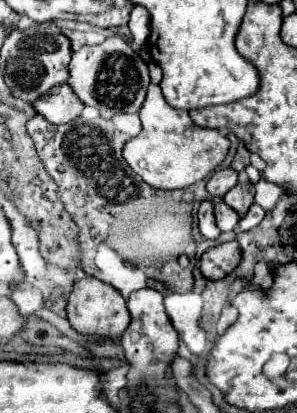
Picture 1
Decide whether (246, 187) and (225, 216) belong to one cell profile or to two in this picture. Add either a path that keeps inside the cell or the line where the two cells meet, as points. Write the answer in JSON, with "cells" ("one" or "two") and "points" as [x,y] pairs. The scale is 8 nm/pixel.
{"cells":"two","points":[[222,200],[228,206],[230,206],[232,210],[235,210],[241,217]]}

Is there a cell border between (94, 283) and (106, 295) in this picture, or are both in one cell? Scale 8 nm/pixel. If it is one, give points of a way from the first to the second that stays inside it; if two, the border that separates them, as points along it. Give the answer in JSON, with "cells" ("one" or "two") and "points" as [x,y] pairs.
{"cells":"one","points":[[108,293]]}

